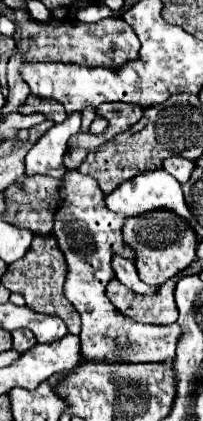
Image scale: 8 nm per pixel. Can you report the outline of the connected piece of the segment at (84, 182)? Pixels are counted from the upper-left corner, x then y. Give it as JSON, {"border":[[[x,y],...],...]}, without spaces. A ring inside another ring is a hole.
{"border":[[[68,171],[64,177],[64,187],[62,187],[62,207],[54,217],[54,229],[52,233],[56,235],[60,249],[64,251],[66,263],[68,263],[68,275],[66,275],[66,285],[64,285],[64,295],[68,297],[68,301],[72,301],[72,305],[76,307],[76,311],[82,317],[82,333],[80,333],[80,363],[74,365],[72,371],[76,371],[76,367],[84,365],[84,363],[164,363],[166,359],[172,359],[176,353],[176,343],[180,337],[180,325],[172,323],[172,325],[144,325],[138,323],[134,319],[128,319],[126,315],[122,315],[120,311],[116,311],[116,307],[112,303],[108,303],[108,297],[104,295],[104,287],[108,285],[108,281],[114,277],[112,271],[112,257],[114,255],[122,255],[130,261],[134,261],[132,249],[124,243],[122,239],[122,223],[124,223],[124,215],[116,215],[114,211],[110,211],[104,203],[104,193],[100,191],[98,183],[94,177],[84,177],[76,171]]]}

